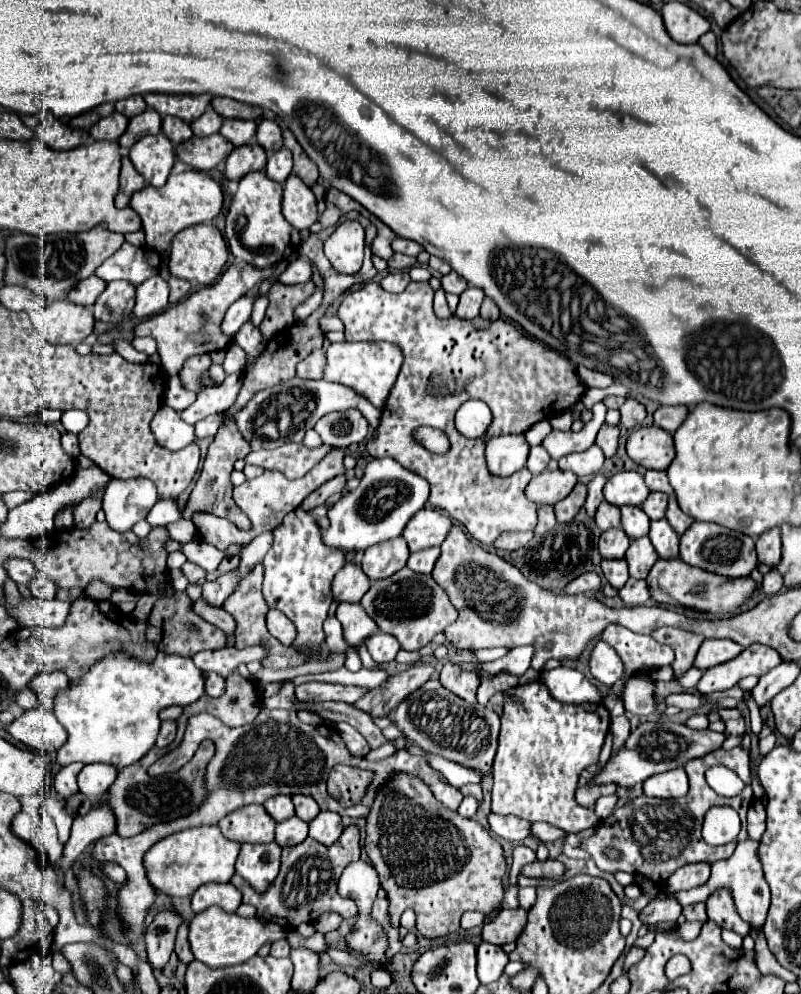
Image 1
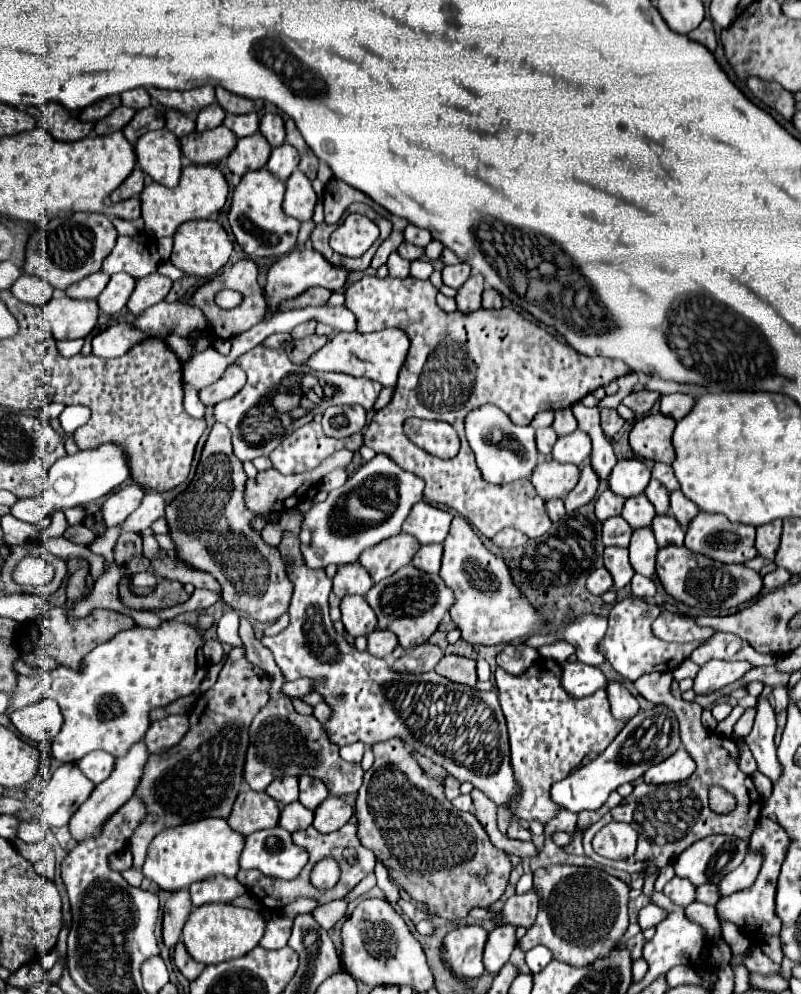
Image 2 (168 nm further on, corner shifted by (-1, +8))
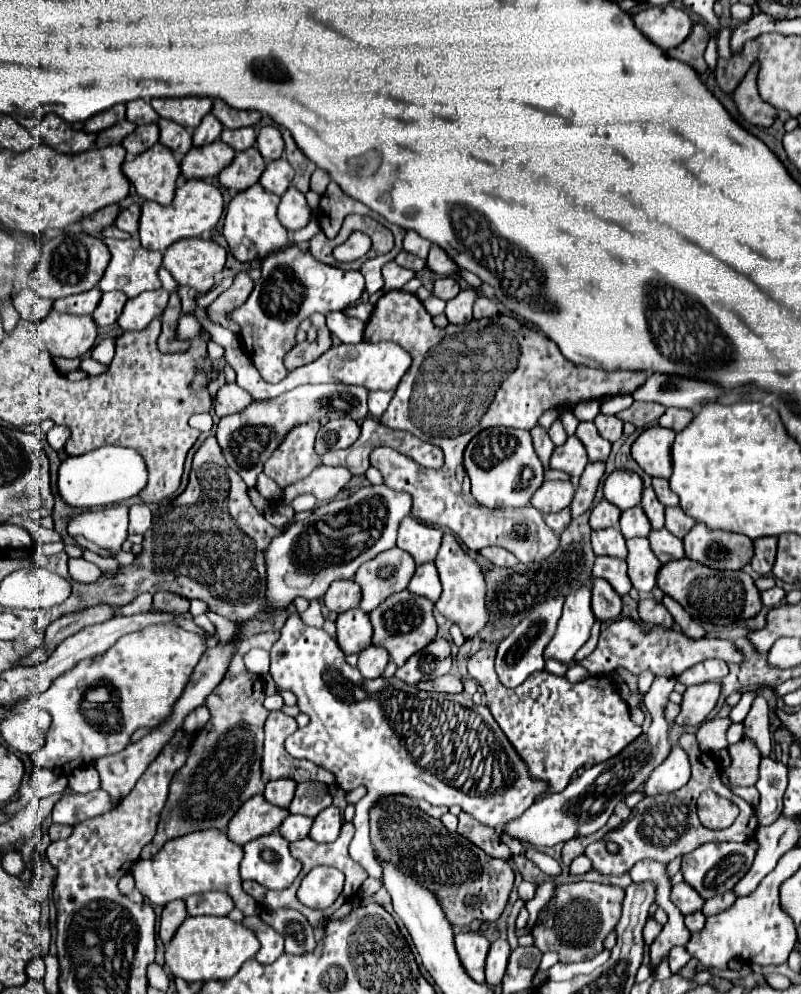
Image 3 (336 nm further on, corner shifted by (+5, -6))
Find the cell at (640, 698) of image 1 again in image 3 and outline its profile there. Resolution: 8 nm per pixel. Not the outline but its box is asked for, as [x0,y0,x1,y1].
[586,735,758,875]

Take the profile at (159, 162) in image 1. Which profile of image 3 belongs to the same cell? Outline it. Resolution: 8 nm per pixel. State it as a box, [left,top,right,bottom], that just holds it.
[122,143,180,205]

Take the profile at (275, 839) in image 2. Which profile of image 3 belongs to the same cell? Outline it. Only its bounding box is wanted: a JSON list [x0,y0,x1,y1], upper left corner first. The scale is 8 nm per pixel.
[240,831,302,889]

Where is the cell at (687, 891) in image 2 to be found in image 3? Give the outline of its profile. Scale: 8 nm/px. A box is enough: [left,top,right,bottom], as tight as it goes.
[672,883,704,915]

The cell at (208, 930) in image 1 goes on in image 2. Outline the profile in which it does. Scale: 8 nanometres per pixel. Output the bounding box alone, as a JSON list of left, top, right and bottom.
[182,903,266,965]

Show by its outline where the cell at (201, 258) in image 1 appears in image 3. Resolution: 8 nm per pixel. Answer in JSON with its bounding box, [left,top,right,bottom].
[162,237,226,293]

